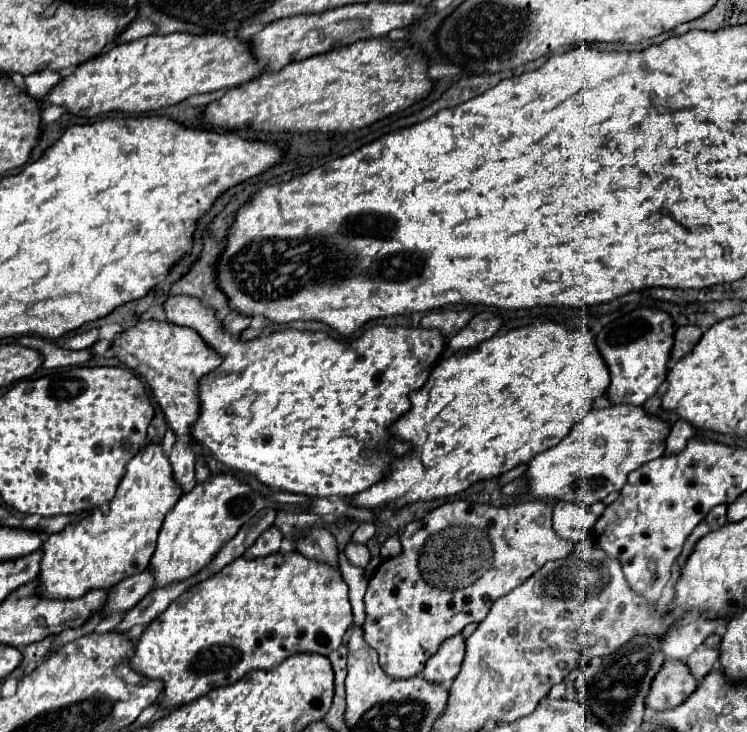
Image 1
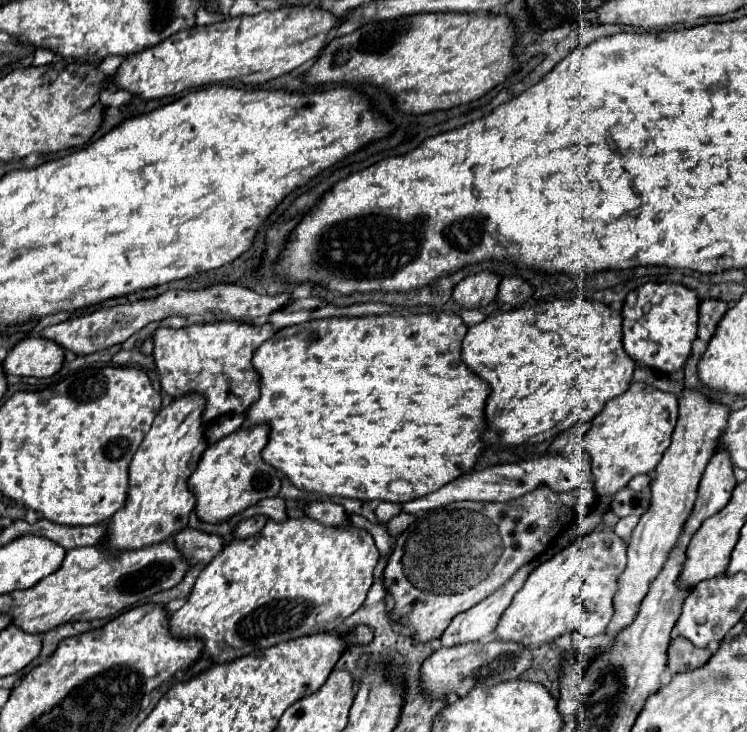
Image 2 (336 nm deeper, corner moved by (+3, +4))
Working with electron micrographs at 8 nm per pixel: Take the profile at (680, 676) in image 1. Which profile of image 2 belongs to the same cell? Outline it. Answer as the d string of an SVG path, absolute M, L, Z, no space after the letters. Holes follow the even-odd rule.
M676 636L668 648L668 670L672 674L700 668L708 662L712 652L708 648L692 646L684 636Z

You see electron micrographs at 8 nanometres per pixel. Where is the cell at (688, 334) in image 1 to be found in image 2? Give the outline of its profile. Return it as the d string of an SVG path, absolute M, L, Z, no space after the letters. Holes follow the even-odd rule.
M704 300L700 306L700 324L698 324L698 338L702 342L708 342L718 326L718 322L722 320L722 316L726 314L728 304L720 302L720 300Z

